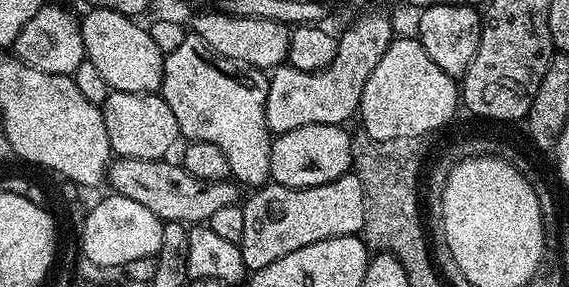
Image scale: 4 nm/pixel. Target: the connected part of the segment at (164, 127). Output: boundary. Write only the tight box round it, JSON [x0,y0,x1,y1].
[100,90,180,160]

